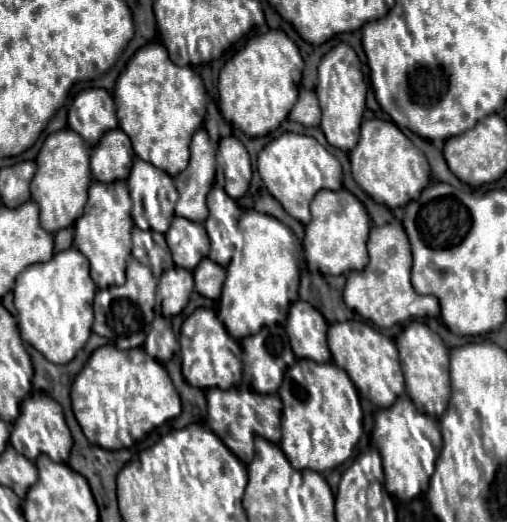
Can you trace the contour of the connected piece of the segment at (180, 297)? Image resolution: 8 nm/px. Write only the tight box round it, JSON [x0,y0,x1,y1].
[158,269,194,319]

